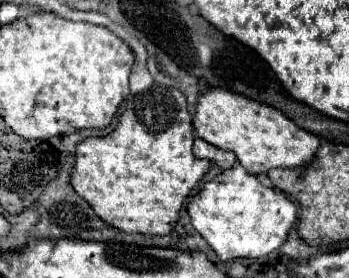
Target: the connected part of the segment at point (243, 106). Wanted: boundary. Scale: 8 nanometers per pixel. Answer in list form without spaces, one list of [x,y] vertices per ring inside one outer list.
[[[210,90],[200,96],[192,118],[196,134],[216,148],[232,150],[250,174],[266,174],[272,168],[298,168],[314,160],[320,140],[288,120],[278,108],[260,104],[230,90]]]

